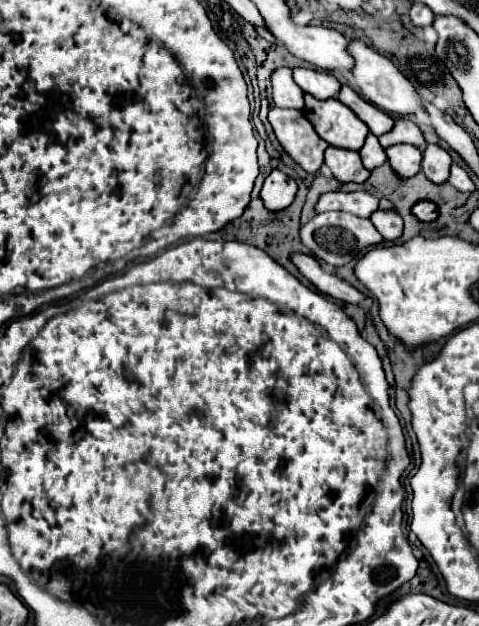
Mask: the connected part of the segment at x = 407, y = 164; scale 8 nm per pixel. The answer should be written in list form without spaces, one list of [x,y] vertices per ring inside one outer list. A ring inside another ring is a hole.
[[[398,143],[386,149],[388,161],[392,165],[392,169],[400,175],[400,177],[412,177],[414,173],[420,171],[420,161],[422,161],[422,151],[414,145],[408,143]]]

